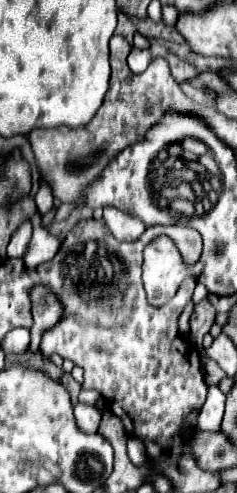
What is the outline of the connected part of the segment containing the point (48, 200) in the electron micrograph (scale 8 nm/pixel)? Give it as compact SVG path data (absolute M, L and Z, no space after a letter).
M40 186L40 190L38 190L34 200L36 200L36 208L38 208L40 216L44 216L48 210L52 210L54 198L52 198L52 190L48 186Z

